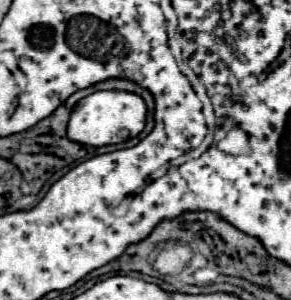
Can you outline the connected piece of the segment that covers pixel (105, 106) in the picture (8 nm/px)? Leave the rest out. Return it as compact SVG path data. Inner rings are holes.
M123 90L93 92L87 98L79 100L79 104L73 108L73 114L67 126L67 136L69 140L75 140L85 146L121 144L127 138L137 136L145 128L145 116L147 116L147 106L143 98L133 92L123 92Z

